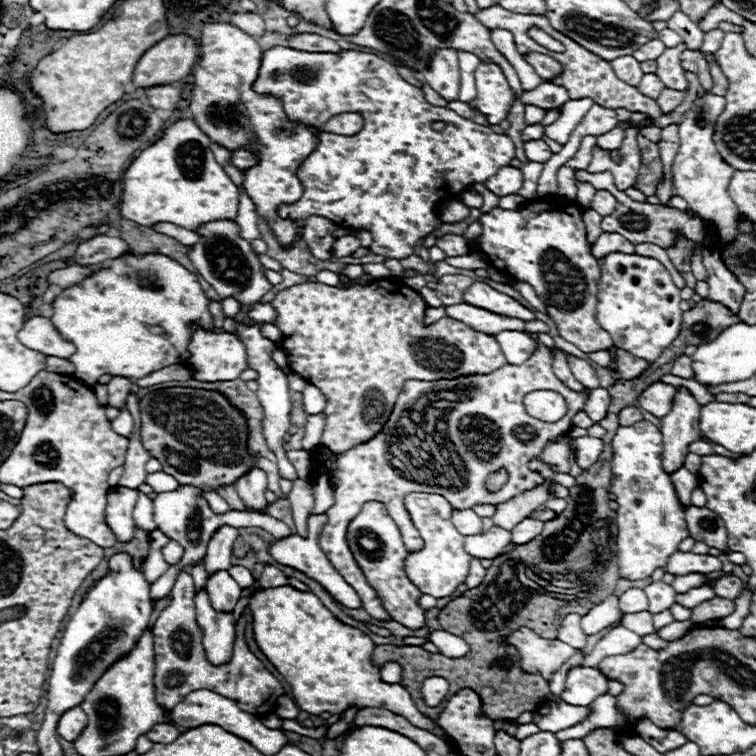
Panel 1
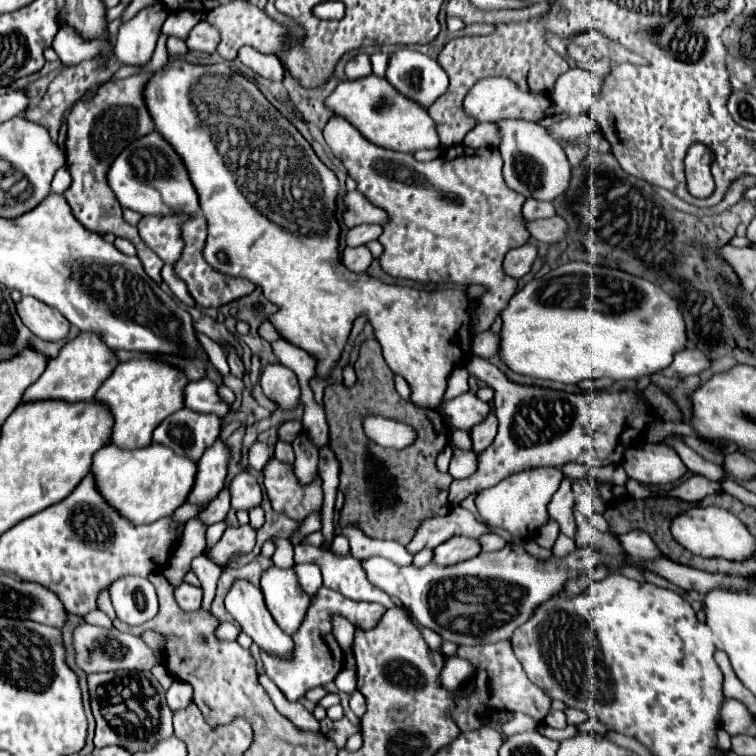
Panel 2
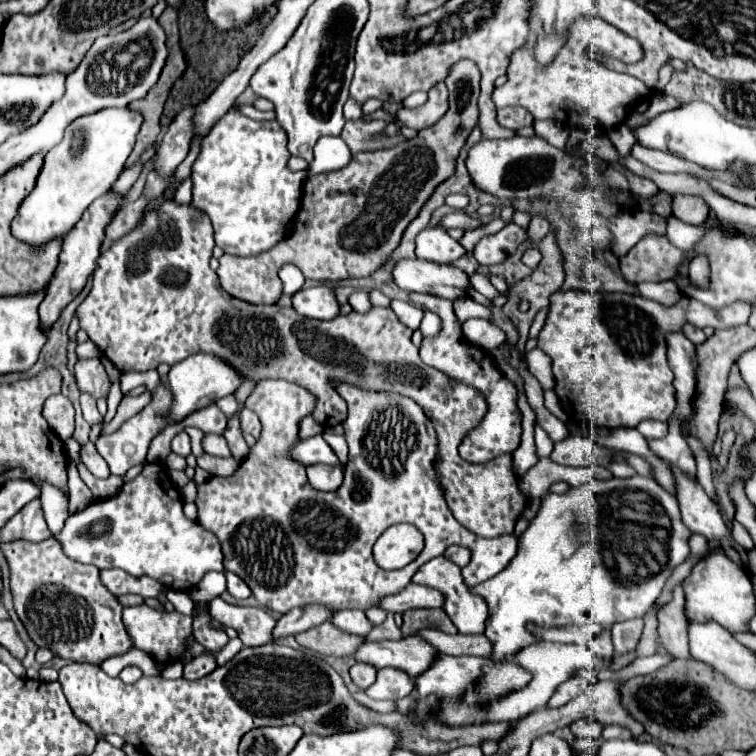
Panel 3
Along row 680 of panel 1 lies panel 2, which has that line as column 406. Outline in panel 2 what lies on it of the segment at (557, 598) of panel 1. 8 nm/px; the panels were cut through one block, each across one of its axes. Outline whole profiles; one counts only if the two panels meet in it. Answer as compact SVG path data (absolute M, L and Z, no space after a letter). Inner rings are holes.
M368 338L360 346L360 356L354 362L356 370L356 384L354 386L344 386L344 384L328 384L324 390L324 412L326 420L330 426L330 450L340 462L340 484L338 488L346 496L346 504L340 512L338 524L346 528L352 522L358 522L362 526L362 532L368 538L374 540L392 540L402 546L406 546L414 534L416 528L420 526L422 520L432 518L432 492L434 492L434 516L446 516L450 512L450 502L448 502L448 486L452 482L450 474L442 474L436 468L436 456L444 450L444 446L450 440L450 428L444 422L444 416L438 410L424 410L408 400L404 400L396 390L394 390L394 380L392 380L392 370L384 362L382 348L374 338ZM366 414L380 414L404 424L410 424L418 432L418 440L404 448L404 450L394 450L394 448L382 448L376 442L368 440L364 430L362 430L362 418Z

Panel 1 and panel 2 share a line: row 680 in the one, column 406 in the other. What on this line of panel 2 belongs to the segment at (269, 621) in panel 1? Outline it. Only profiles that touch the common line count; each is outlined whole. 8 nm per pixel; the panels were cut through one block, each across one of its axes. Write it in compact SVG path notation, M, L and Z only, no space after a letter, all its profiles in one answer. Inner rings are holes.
M168 60L168 64L160 70L154 72L150 76L150 80L144 86L144 104L154 120L154 130L174 148L174 152L182 158L190 182L198 194L200 200L200 212L206 218L206 222L210 224L208 230L208 240L206 240L206 262L212 268L218 268L218 272L228 272L228 276L242 276L242 278L250 278L256 286L260 286L264 290L264 296L274 302L278 306L278 312L270 316L270 322L274 324L274 328L292 344L304 348L306 352L310 352L312 356L318 358L318 368L316 372L320 377L326 378L333 370L343 353L347 343L346 338L350 334L352 322L356 316L364 314L372 328L374 328L374 336L378 338L382 352L386 354L386 362L392 368L392 372L400 374L408 386L410 386L410 402L416 404L418 408L438 408L438 404L442 404L444 400L444 392L446 392L446 378L448 374L456 368L462 366L464 362L470 360L470 308L472 308L472 300L466 296L464 290L414 290L408 286L390 286L390 284L382 284L376 278L370 278L366 274L354 274L348 268L344 268L344 264L338 260L338 232L340 226L334 218L334 210L336 210L336 196L338 196L338 178L336 174L326 168L318 156L314 154L314 150L310 148L310 144L302 138L302 134L294 128L294 124L284 118L266 98L264 94L256 88L254 82L250 82L248 78L244 78L242 74L234 72L230 66L226 66L226 62L218 62L218 64L190 64L186 60ZM218 252L226 254L226 262L218 260Z

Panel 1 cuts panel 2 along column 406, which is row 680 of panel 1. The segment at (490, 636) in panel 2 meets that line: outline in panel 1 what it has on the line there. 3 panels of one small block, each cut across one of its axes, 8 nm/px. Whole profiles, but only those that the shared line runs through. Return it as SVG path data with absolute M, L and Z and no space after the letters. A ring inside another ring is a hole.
M574 668L560 698L572 706L588 706L602 694L608 694L608 678L598 668Z

